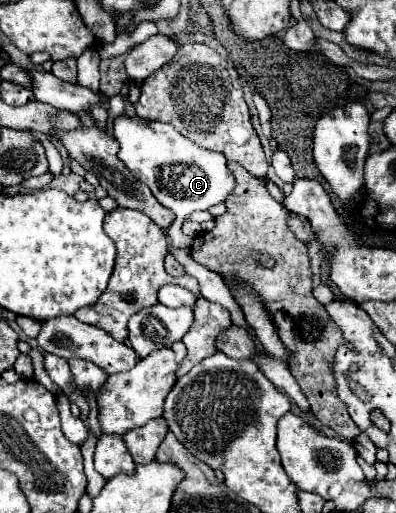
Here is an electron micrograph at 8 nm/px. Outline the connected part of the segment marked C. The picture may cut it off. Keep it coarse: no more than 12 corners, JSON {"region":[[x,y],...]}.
{"region":[[120,115],[118,157],[184,221],[222,203],[226,157]]}

